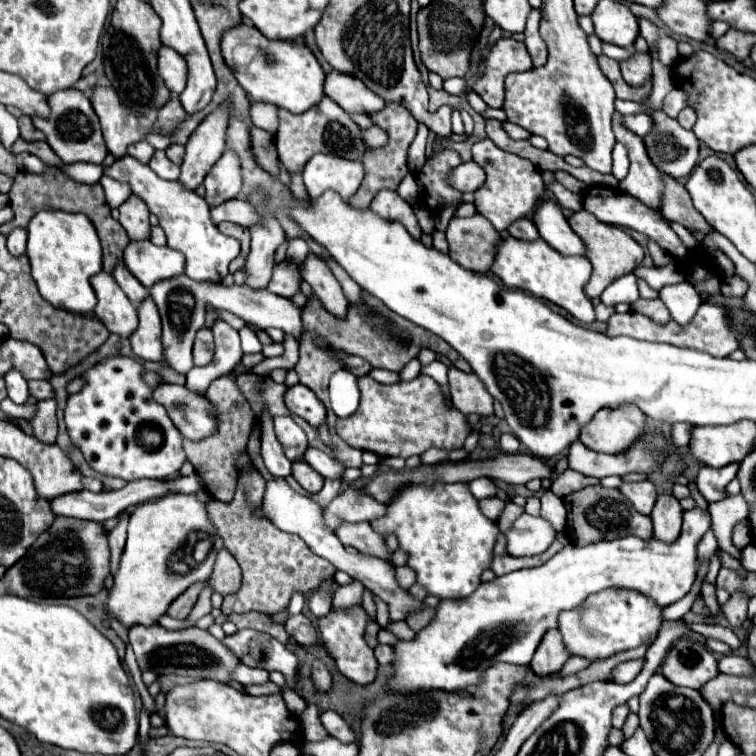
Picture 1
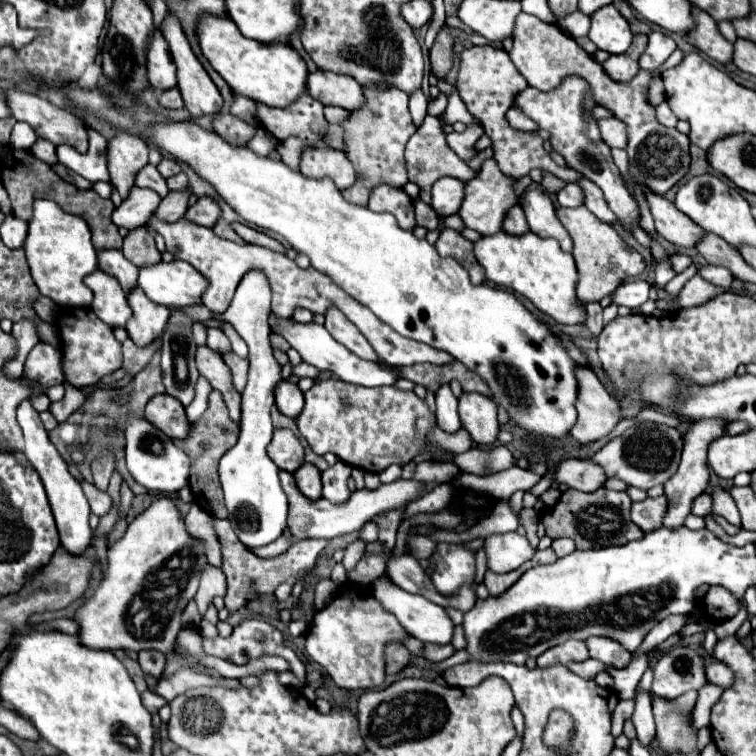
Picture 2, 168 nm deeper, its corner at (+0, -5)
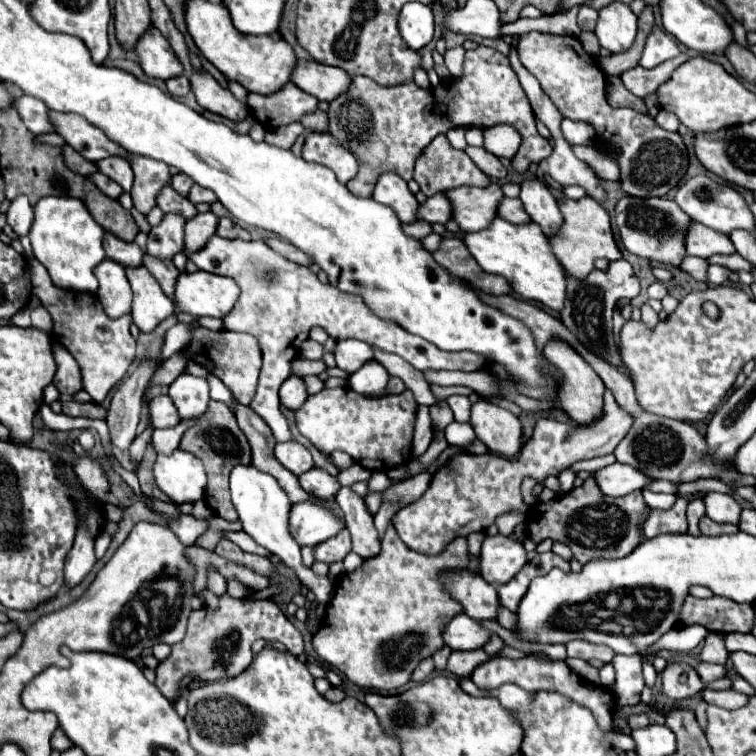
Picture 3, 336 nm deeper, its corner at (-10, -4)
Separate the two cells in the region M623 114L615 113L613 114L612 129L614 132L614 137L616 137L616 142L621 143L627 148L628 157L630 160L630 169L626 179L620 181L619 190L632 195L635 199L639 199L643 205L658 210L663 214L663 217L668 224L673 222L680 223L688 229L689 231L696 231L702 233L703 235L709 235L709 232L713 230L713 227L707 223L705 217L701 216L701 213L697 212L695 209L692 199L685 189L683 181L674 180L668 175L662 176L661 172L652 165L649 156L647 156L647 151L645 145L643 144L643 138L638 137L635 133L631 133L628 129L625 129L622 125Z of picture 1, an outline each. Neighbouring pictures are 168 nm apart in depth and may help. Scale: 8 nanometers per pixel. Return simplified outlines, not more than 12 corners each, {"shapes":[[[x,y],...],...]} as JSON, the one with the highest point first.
{"shapes":[[[613,114],[616,142],[630,169],[619,190],[661,212],[664,182],[643,138]],[[668,175],[661,213],[705,236],[713,227],[695,209],[683,181]]]}

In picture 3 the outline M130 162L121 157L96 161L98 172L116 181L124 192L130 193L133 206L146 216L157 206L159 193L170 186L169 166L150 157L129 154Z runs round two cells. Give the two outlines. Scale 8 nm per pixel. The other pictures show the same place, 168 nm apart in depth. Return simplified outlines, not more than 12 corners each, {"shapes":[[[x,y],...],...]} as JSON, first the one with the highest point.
{"shapes":[[[129,154],[133,206],[146,216],[170,186],[169,166]],[[114,156],[96,161],[98,172],[130,193],[135,179],[130,162]]]}

